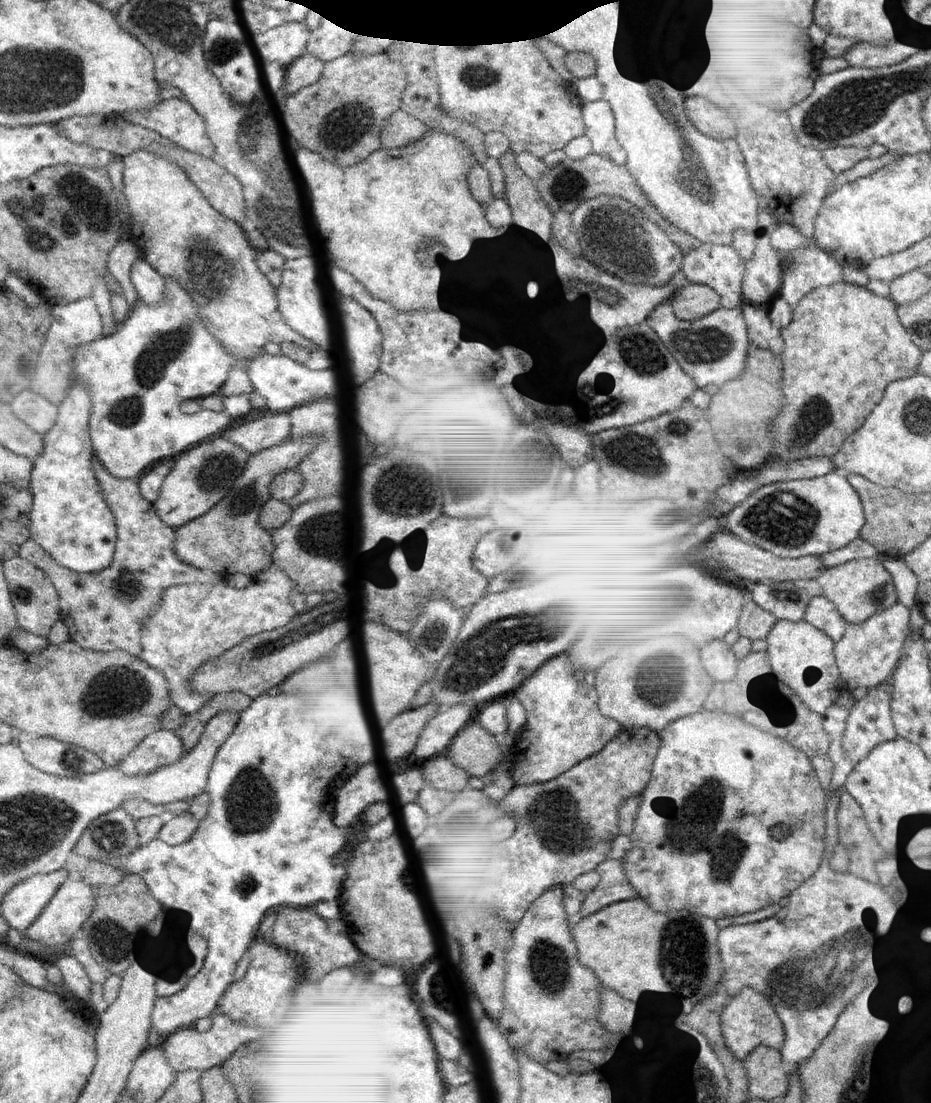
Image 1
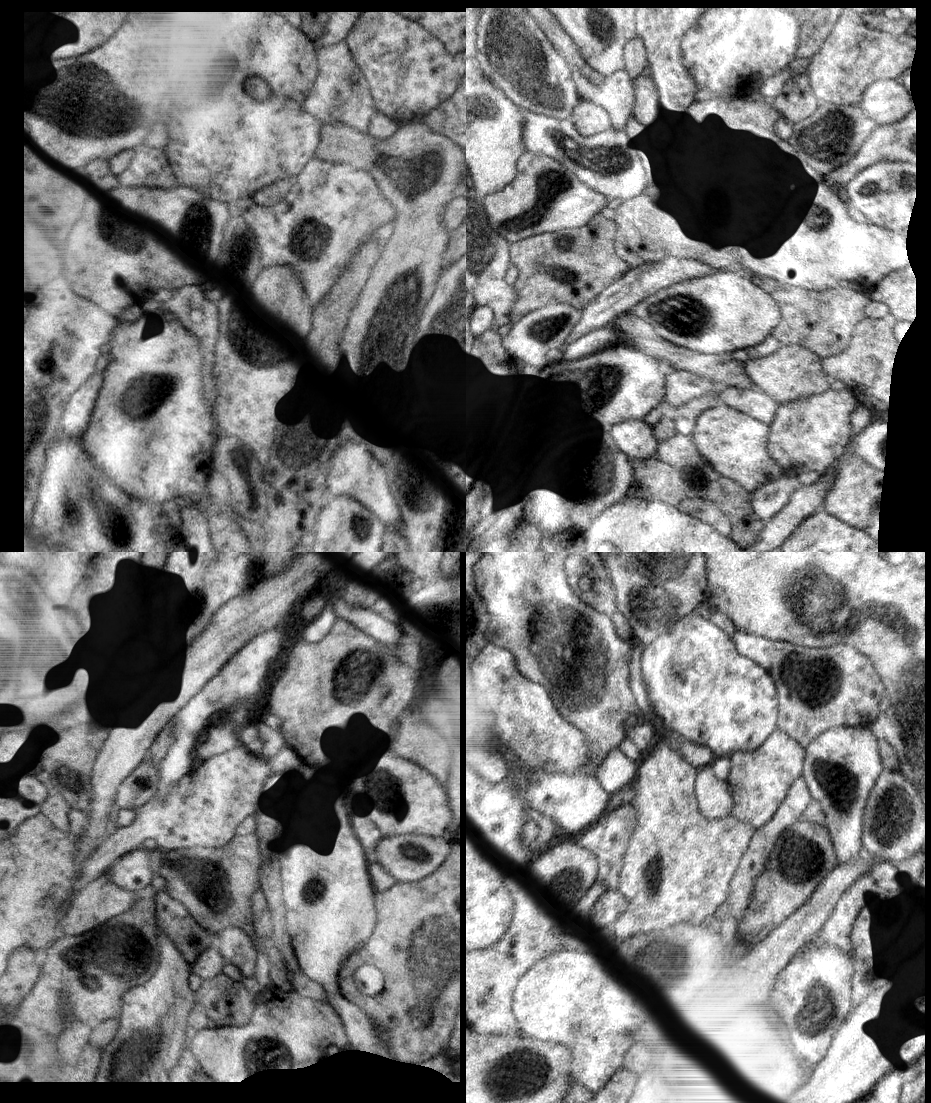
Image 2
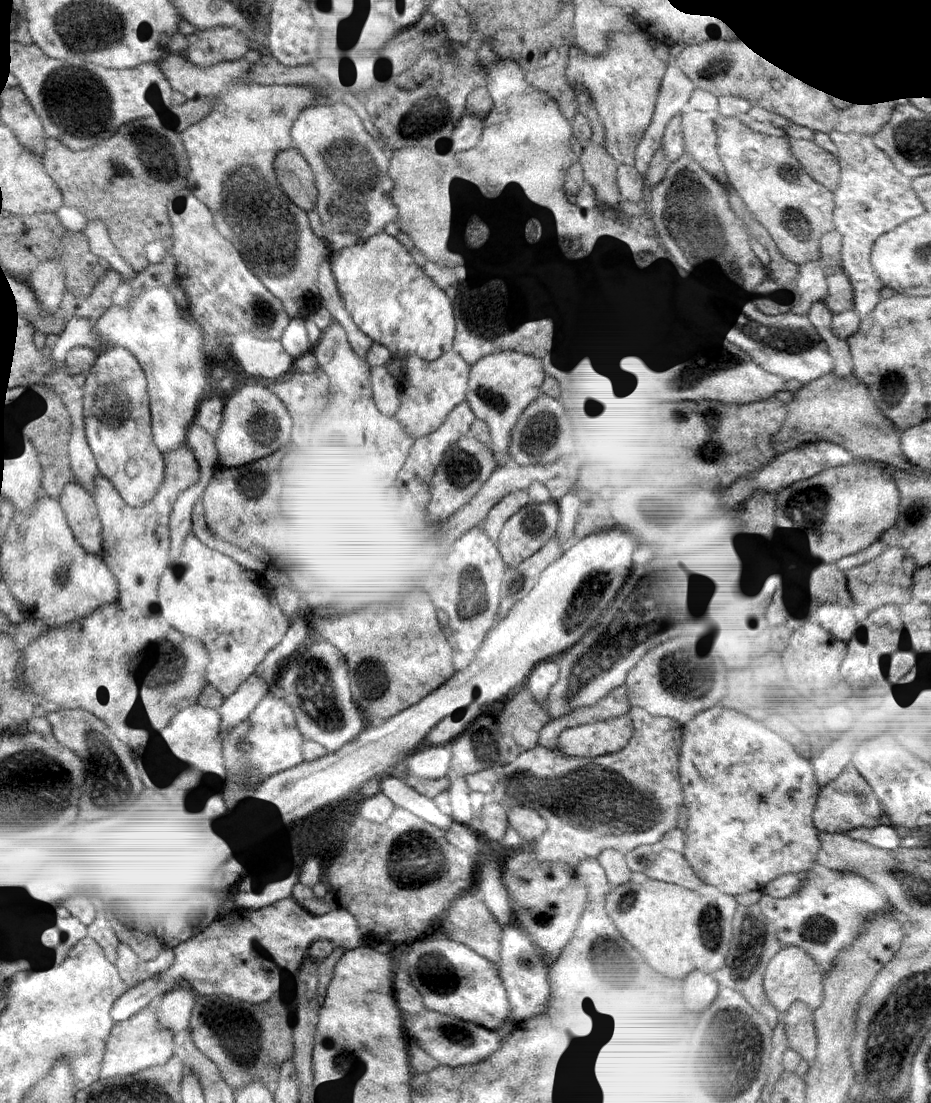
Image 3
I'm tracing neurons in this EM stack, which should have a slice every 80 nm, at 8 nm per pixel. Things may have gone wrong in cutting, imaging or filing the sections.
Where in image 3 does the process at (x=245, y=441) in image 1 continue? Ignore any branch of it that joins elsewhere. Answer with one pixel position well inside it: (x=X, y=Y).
(x=303, y=397)

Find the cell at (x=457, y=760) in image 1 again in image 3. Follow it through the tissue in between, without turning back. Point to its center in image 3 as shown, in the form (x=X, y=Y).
(x=523, y=717)

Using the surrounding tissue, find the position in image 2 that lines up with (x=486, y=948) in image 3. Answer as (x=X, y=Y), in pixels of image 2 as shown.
(x=430, y=757)

